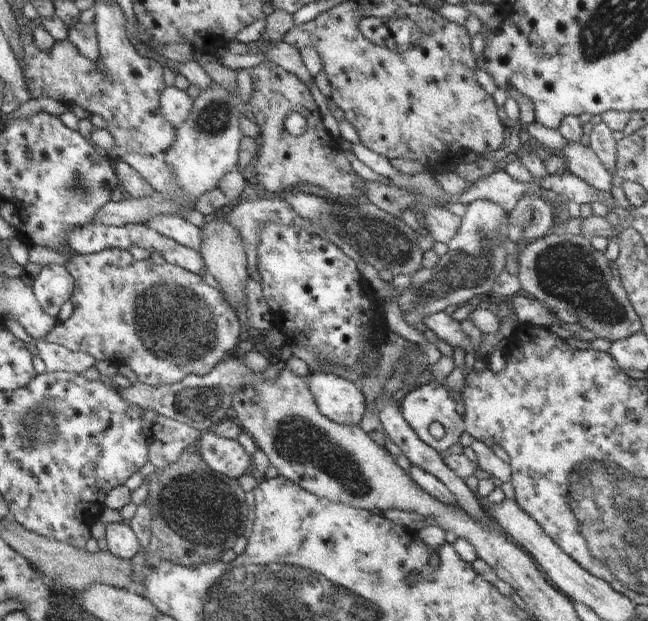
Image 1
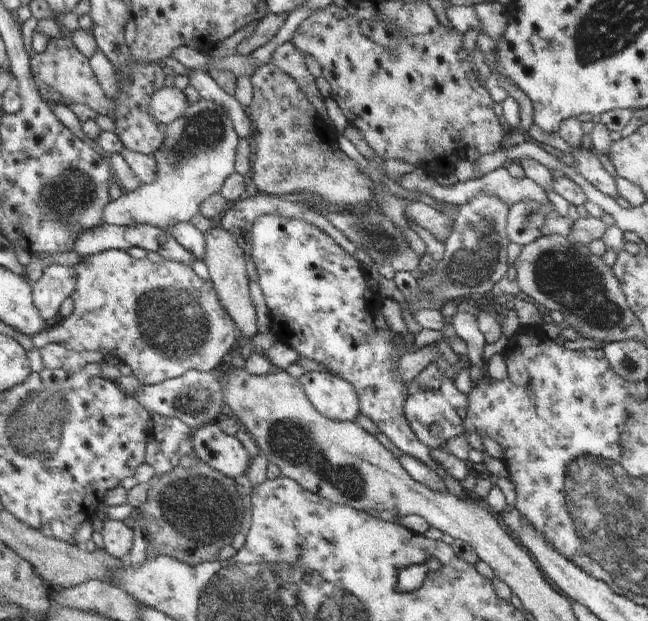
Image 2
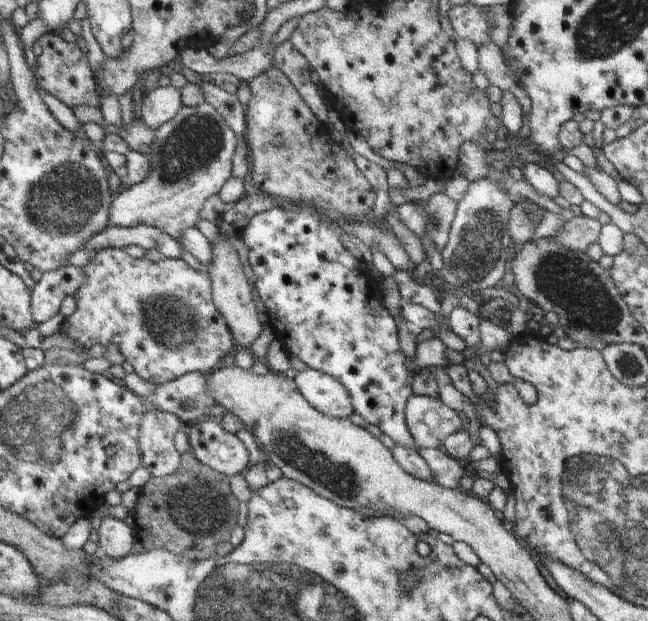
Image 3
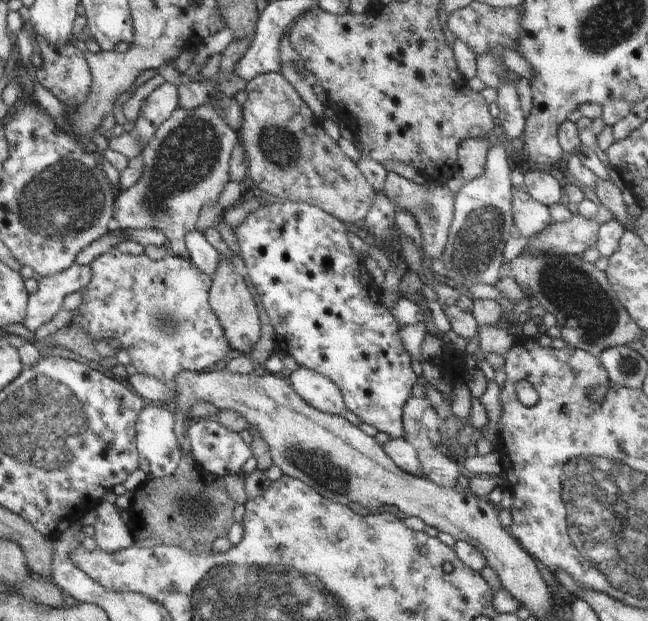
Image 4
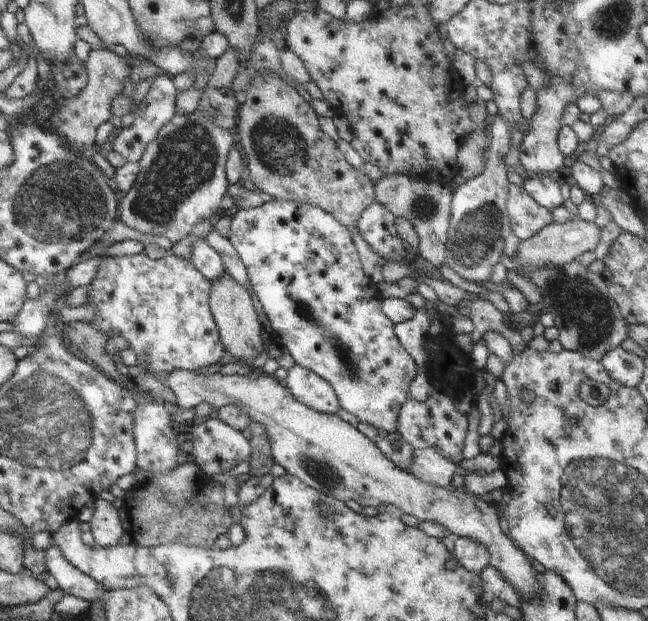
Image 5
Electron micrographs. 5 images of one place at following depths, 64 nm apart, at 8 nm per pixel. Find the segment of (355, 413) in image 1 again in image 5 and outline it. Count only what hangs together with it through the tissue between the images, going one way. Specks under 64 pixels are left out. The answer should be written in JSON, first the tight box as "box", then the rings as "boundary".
{"box":[282,364,342,415],"boundary":[[[295,364],[295,366],[292,366],[292,368],[287,371],[288,376],[282,382],[298,402],[302,402],[302,404],[306,404],[308,408],[313,408],[324,414],[336,415],[336,413],[340,411],[342,406],[340,406],[338,396],[336,396],[336,392],[332,390],[331,384],[328,384],[326,380],[318,376],[315,372],[303,366],[298,366],[298,364]]]}

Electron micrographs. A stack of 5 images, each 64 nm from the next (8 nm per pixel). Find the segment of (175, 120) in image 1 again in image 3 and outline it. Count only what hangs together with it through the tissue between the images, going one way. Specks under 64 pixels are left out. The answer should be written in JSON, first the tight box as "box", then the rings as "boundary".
{"box":[138,86,183,131],"boundary":[[[174,86],[157,87],[144,94],[138,118],[149,130],[156,131],[161,125],[172,120],[183,106],[181,94]]]}

